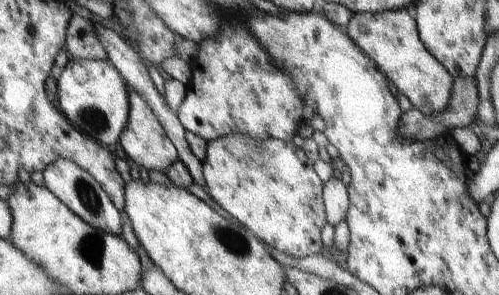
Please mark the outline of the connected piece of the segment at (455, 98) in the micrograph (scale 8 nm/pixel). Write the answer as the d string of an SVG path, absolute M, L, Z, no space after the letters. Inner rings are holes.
M474 77L454 79L453 91L448 106L438 114L423 115L416 107L412 107L401 116L399 130L405 142L410 140L436 140L440 136L451 134L456 128L470 127L479 116L479 90Z

